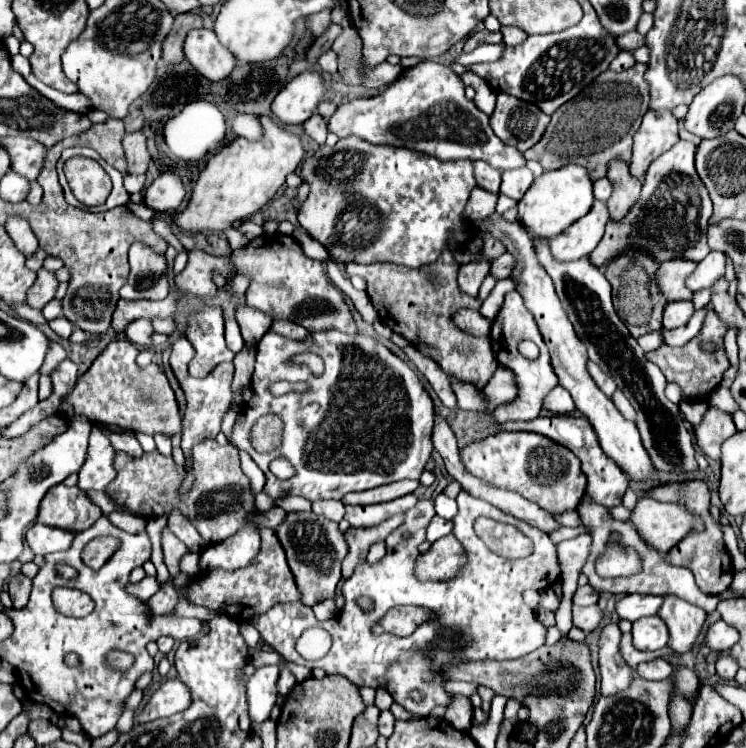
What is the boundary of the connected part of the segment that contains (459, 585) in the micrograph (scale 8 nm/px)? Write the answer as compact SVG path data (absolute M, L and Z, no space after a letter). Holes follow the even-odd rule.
M461 490L456 498L459 511L454 517L453 534L468 552L468 564L464 574L452 582L418 582L414 578L412 566L418 556L418 544L426 540L426 528L436 515L434 503L430 499L420 499L412 510L406 512L406 522L396 528L386 538L386 556L380 564L360 564L354 574L344 582L344 610L326 622L314 618L312 608L302 602L276 604L264 616L254 618L252 626L258 628L262 640L270 644L284 660L302 664L308 668L324 668L326 674L342 674L350 678L356 686L386 688L394 702L402 704L406 710L428 716L428 712L442 704L446 708L444 720L448 720L456 730L468 732L472 726L472 700L464 696L452 696L444 690L444 678L440 670L448 664L464 664L476 660L514 660L532 650L540 648L546 640L546 626L536 618L534 610L524 604L524 590L544 590L560 578L560 560L556 554L556 544L548 538L546 532L532 528L530 524L516 520L500 512L496 506L470 496ZM478 516L492 518L500 524L510 524L518 528L524 536L534 542L534 554L522 560L508 560L490 552L484 542L474 534L474 520ZM404 532L410 532L410 538L404 538ZM368 596L374 600L374 610L370 614L362 612L356 600ZM412 602L422 602L424 608L432 610L432 620L422 622L408 638L396 638L392 634L374 634L372 628L376 622L394 606L404 606ZM322 626L332 636L330 652L316 660L308 662L296 652L296 640L306 628ZM400 664L402 674L390 674L390 666ZM408 690L424 692L424 702L414 704L408 698Z

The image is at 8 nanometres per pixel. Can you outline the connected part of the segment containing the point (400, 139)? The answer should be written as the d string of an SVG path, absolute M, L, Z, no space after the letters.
M422 60L414 68L402 72L400 80L392 82L374 98L350 100L328 120L328 130L338 138L360 136L368 144L404 146L442 162L448 160L484 160L494 168L508 170L526 164L526 158L516 148L498 140L488 124L488 116L464 96L464 84L444 64Z

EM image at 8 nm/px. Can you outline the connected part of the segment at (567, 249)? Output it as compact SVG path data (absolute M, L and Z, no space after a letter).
M596 200L588 216L582 216L580 220L576 220L576 224L568 226L560 236L554 236L550 240L552 256L560 262L570 262L588 256L602 240L608 218L610 214L606 202Z

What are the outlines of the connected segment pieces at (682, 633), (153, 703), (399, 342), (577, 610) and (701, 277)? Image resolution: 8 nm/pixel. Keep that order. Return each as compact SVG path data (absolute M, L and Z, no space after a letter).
M664 596L664 604L658 610L658 616L668 624L668 646L678 654L690 652L700 636L706 612L698 606L688 604L686 600L680 600L678 596Z
M180 678L166 680L148 700L144 712L138 716L136 722L150 722L156 718L166 718L176 712L182 712L190 704L190 692Z
M392 334L392 342L394 342L398 348L402 348L402 352L416 364L416 368L418 368L418 370L424 374L424 378L432 384L432 388L434 388L434 392L438 394L438 398L442 400L442 404L448 406L448 408L452 408L452 410L458 410L456 396L454 396L452 388L450 388L450 384L448 384L448 378L446 378L444 370L442 370L432 358L424 356L422 352L416 352L416 348L412 348L412 344L408 344L408 342L404 340L404 336Z
M598 604L584 606L584 608L582 606L574 606L574 610L572 610L574 626L578 626L580 630L584 630L586 634L592 632L592 630L596 630L600 626L602 618L604 618L604 612L600 610Z
M710 252L702 262L698 262L698 268L688 278L690 290L702 290L710 288L720 276L726 272L726 256L722 252Z

